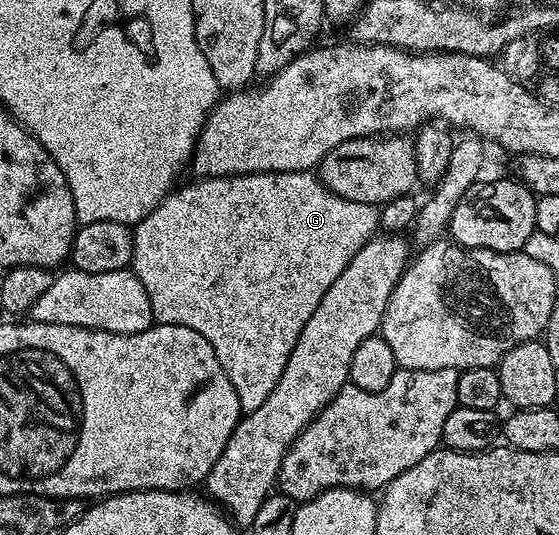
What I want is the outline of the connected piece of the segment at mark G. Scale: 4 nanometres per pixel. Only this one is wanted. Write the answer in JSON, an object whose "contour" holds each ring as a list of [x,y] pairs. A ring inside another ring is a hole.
{"contour":[[[312,171],[256,172],[255,174],[239,174],[238,176],[210,176],[208,178],[197,178],[192,182],[194,184],[189,184],[186,188],[178,187],[170,192],[162,204],[155,206],[155,210],[151,210],[151,214],[147,214],[147,218],[140,220],[133,228],[133,263],[131,271],[137,275],[139,282],[143,284],[143,290],[147,292],[147,298],[151,300],[151,310],[153,311],[153,319],[156,323],[187,326],[191,330],[203,334],[203,338],[207,338],[207,342],[211,342],[211,350],[215,350],[215,358],[219,358],[219,366],[223,366],[227,378],[231,378],[231,386],[235,386],[235,394],[241,403],[242,413],[248,414],[259,410],[259,406],[263,406],[263,402],[267,402],[271,390],[275,390],[275,386],[283,374],[283,366],[287,366],[287,358],[291,358],[291,350],[295,350],[295,342],[299,342],[299,334],[303,334],[303,326],[307,326],[307,318],[311,318],[311,314],[315,314],[315,306],[319,306],[319,302],[323,302],[323,294],[327,294],[327,290],[331,290],[331,282],[335,282],[335,278],[339,278],[339,274],[343,274],[343,270],[347,270],[347,262],[351,262],[351,258],[355,258],[355,254],[359,254],[359,250],[363,250],[365,243],[373,239],[379,228],[378,209],[374,205],[364,204],[363,202],[351,202],[347,198],[339,198],[339,194],[328,192],[324,184],[321,183],[320,179]]]}

